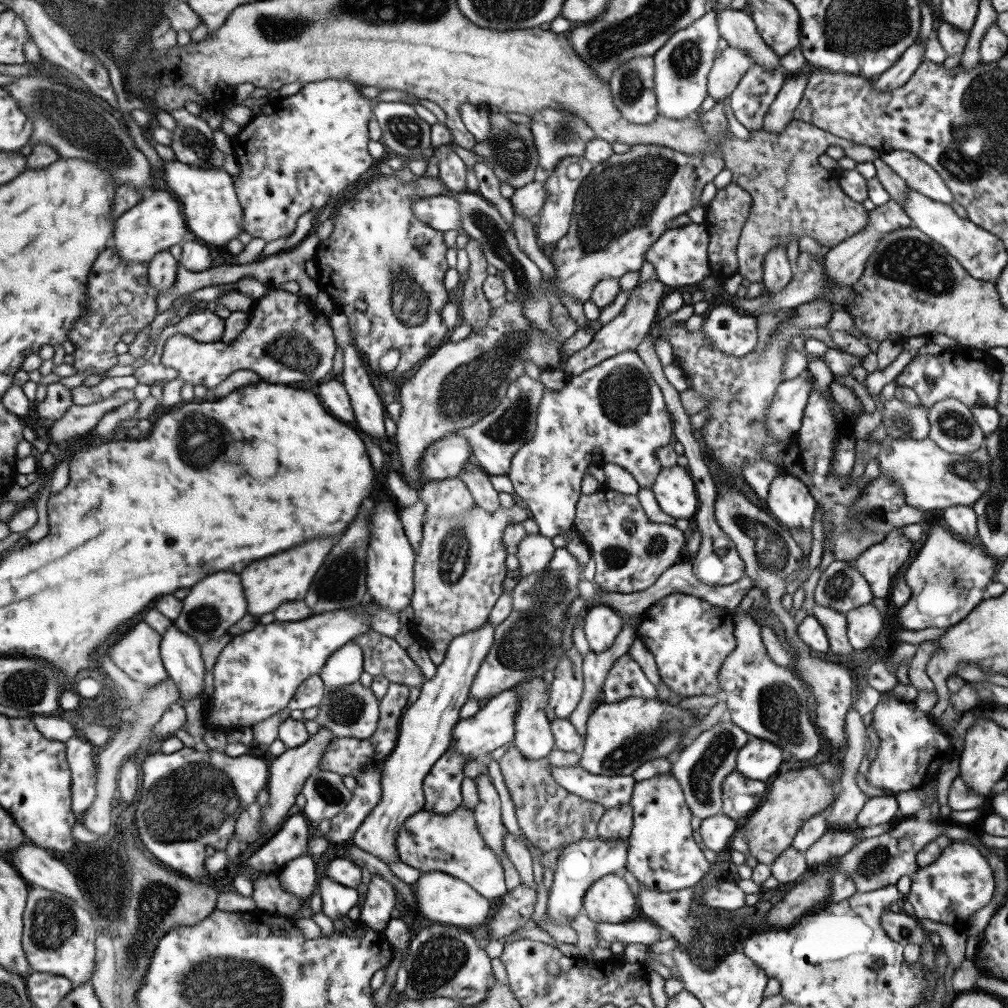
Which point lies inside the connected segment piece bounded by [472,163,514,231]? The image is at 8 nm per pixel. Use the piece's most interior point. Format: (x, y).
(488, 184)

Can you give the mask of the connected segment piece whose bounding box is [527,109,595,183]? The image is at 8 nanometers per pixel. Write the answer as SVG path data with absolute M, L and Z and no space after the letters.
M541 109L530 117L527 128L531 132L531 140L533 140L533 146L535 146L538 156L533 181L541 183L549 176L561 158L566 156L581 157L587 142L595 138L595 133L587 127L585 122L581 121L578 116L565 111Z

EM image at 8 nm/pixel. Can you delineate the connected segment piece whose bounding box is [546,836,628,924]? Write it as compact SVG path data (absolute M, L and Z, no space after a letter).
M594 836L592 839L579 839L559 850L555 870L552 876L551 888L546 899L546 918L552 923L569 924L578 910L581 910L582 898L587 888L601 876L619 873L626 866L628 842L617 840L608 841Z

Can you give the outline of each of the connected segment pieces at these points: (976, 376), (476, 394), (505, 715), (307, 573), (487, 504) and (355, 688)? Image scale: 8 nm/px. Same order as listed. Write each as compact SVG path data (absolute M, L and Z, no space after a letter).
M966 348L946 349L936 355L917 354L896 376L897 385L911 388L918 396L920 404L928 409L940 400L953 398L971 408L973 405L994 408L999 396L998 388L1002 367L991 361L985 354Z
M515 299L513 302L505 301L500 306L492 308L485 324L476 331L470 331L466 338L459 342L448 342L437 348L415 370L409 380L403 382L398 390L395 390L395 398L400 404L400 414L397 416L396 433L394 434L400 458L401 472L405 478L405 484L409 488L418 489L424 481L418 464L427 448L427 445L441 437L451 434L458 428L471 426L491 412L496 404L503 398L506 385L525 374L523 364L530 360L541 371L558 368L560 360L561 343L549 340L547 335L536 329L525 317L522 302Z
M511 688L505 690L476 706L475 713L470 717L461 717L451 731L450 748L463 756L478 759L486 753L499 748L502 744L513 742L514 712L518 707L519 692Z
M315 538L315 540L307 540L305 544L299 544L295 548L289 548L287 552L279 552L275 556L267 556L263 560L251 562L249 566L245 566L241 570L243 574L243 592L247 598L247 613L249 615L257 614L262 616L273 610L285 602L285 600L301 600L305 596L305 590L313 578L313 574L317 572L317 568L321 566L321 562L325 560L325 556L331 550L331 538Z
M467 462L458 472L458 476L470 492L474 503L493 514L500 506L497 499L497 491L490 483L489 475L482 471L478 465Z
M358 682L347 684L345 688L337 688L335 692L324 692L323 701L317 706L317 715L314 719L317 724L326 728L332 736L355 737L363 740L369 738L376 729L378 721L378 698L371 693L370 688L361 686Z

